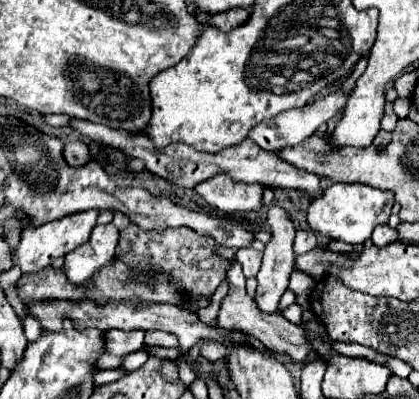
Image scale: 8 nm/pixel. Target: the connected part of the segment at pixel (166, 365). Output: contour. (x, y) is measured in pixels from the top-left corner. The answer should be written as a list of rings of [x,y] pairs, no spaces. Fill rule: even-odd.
[[[163,359],[161,361],[161,373],[168,382],[175,382],[179,379],[178,366],[176,361]]]

